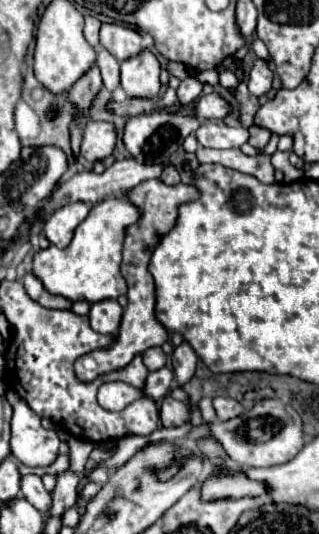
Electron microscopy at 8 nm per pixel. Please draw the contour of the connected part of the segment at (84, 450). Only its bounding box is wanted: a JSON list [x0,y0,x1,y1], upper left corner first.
[68,438,92,474]

